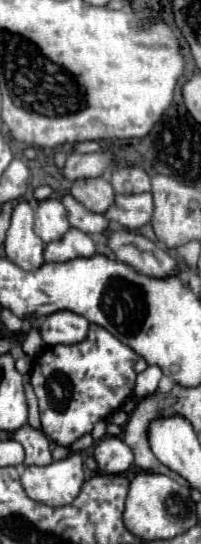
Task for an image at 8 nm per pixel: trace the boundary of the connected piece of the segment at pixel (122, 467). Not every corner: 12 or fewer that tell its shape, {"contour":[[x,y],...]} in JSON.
{"contour":[[103,437],[93,451],[99,471],[125,473],[133,453],[121,437]]}

